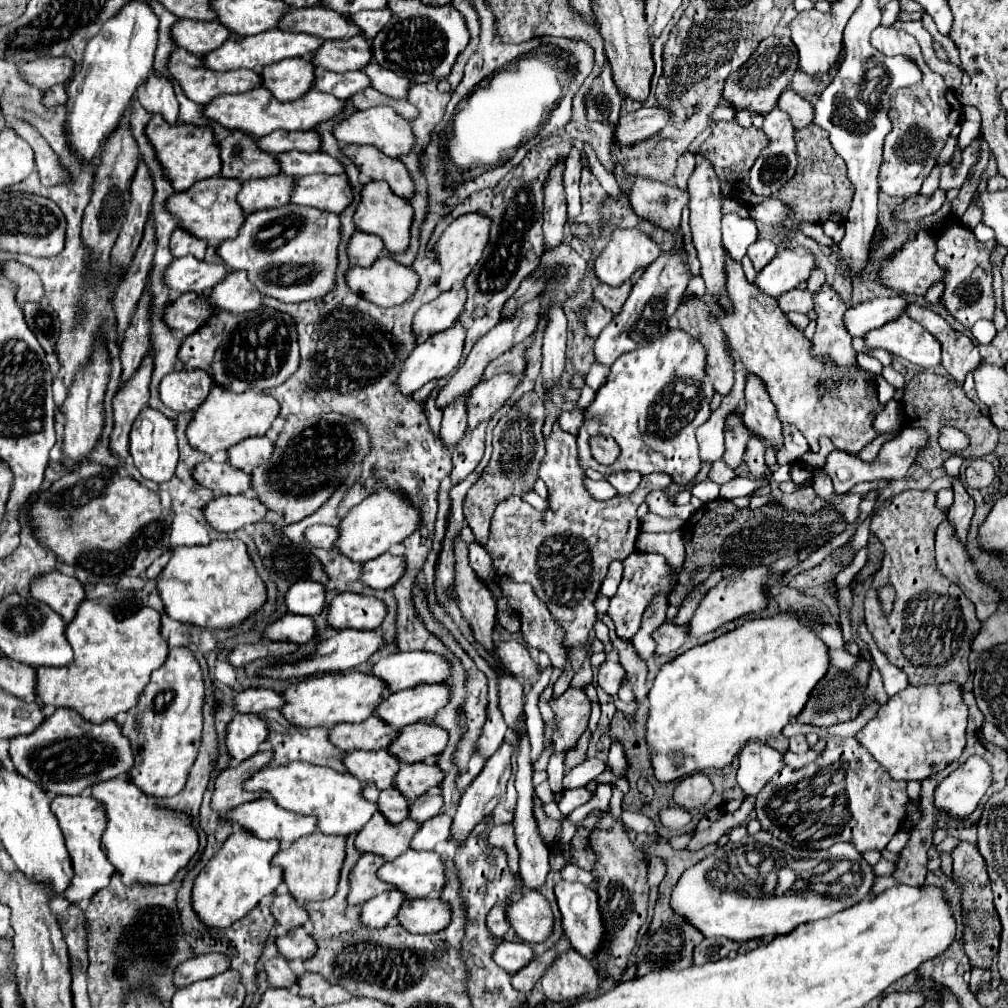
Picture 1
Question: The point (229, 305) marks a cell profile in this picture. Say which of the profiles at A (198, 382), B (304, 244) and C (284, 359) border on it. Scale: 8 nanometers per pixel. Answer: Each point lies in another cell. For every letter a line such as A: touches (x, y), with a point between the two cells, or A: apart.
A: apart
B: touches (249, 280)
C: touches (238, 314)

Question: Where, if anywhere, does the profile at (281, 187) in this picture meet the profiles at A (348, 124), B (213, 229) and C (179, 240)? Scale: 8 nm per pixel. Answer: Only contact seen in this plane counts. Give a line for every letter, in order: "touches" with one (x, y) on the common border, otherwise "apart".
A: apart
B: touches (237, 201)
C: apart

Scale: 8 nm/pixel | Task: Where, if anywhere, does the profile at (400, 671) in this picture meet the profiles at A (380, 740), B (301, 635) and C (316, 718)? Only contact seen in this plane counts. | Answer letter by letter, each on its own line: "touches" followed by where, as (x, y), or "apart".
A: apart
B: apart
C: touches (380, 679)

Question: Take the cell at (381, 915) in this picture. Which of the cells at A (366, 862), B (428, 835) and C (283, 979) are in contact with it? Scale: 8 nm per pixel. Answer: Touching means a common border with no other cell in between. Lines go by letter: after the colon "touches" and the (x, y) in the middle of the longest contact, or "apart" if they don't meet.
A: touches (377, 895)
B: apart
C: apart

